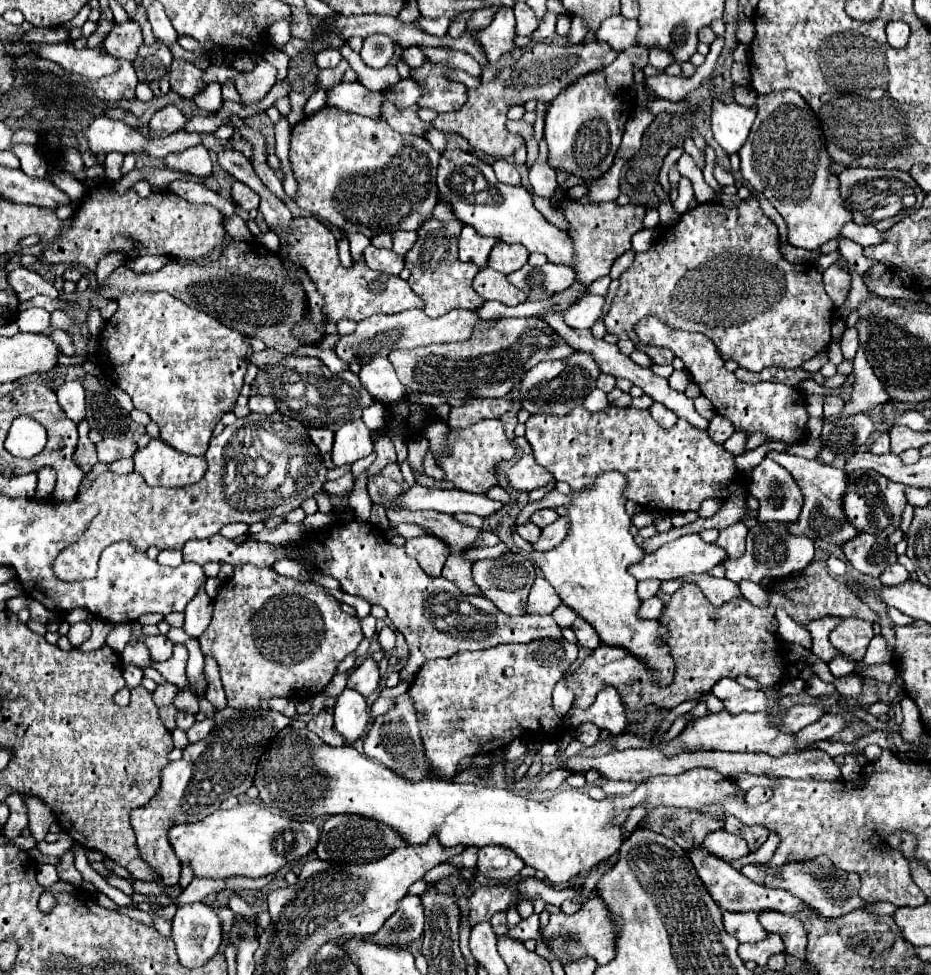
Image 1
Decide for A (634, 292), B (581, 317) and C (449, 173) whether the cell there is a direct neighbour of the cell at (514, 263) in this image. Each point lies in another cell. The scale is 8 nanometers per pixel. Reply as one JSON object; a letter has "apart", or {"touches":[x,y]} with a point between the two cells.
{"A":"apart","B":"apart","C":{"touches":[515,243]}}

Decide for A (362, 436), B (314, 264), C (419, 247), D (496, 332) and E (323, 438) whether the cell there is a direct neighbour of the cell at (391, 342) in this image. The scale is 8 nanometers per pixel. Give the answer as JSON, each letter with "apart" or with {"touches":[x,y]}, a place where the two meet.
{"A":"apart","B":{"touches":[389,314]},"C":{"touches":[446,312]},"D":{"touches":[436,343]},"E":"apart"}

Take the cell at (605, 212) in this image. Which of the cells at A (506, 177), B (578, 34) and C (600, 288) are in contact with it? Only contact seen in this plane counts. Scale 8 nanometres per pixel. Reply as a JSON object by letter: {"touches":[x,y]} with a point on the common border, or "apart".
{"A":"apart","B":"apart","C":{"touches":[597,279]}}

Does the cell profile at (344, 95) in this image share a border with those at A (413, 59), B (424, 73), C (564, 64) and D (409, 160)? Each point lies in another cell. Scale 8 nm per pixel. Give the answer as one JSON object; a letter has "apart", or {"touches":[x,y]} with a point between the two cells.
{"A":"apart","B":"apart","C":{"touches":[380,107]},"D":{"touches":[352,112]}}

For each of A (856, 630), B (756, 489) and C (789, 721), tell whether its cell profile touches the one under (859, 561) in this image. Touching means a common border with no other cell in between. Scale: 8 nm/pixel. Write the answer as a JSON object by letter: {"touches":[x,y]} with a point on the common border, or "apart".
{"A":"apart","B":"apart","C":"apart"}

